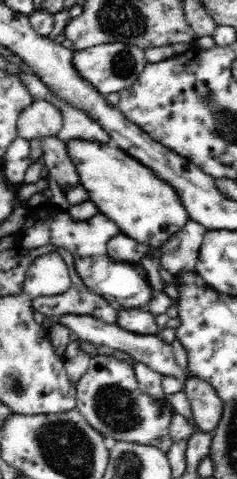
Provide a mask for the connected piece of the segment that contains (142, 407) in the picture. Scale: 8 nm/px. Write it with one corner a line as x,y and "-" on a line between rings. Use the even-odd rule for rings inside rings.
94,355
85,372
75,382
75,387
76,411
108,443
121,440
159,448
163,436
170,436
169,422
175,414
175,407
167,396
153,399
151,394
143,392
133,367
126,361
114,355

